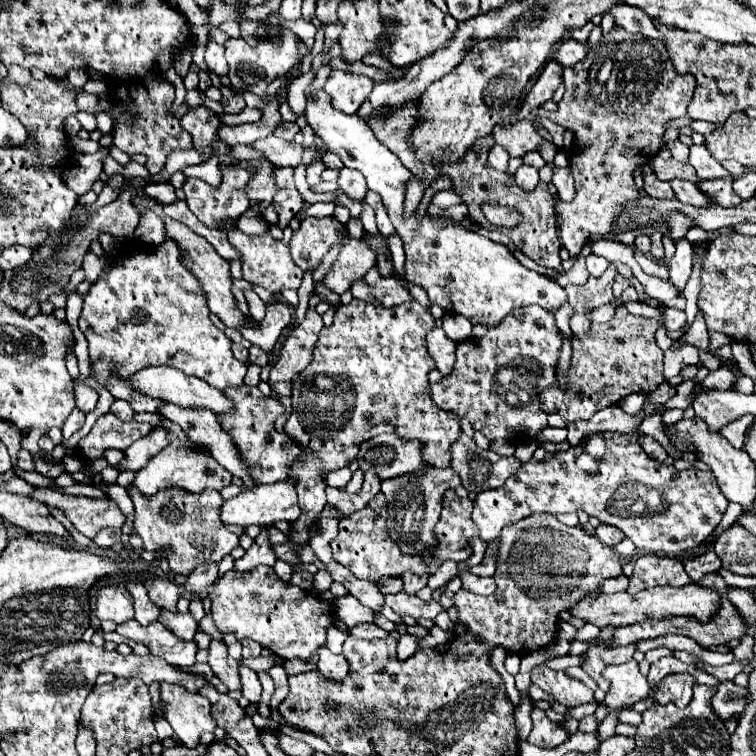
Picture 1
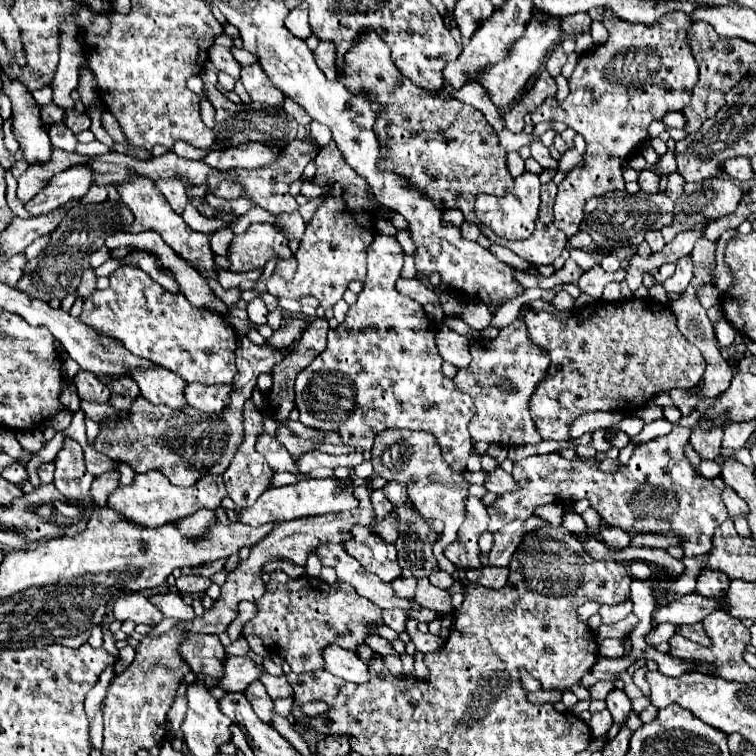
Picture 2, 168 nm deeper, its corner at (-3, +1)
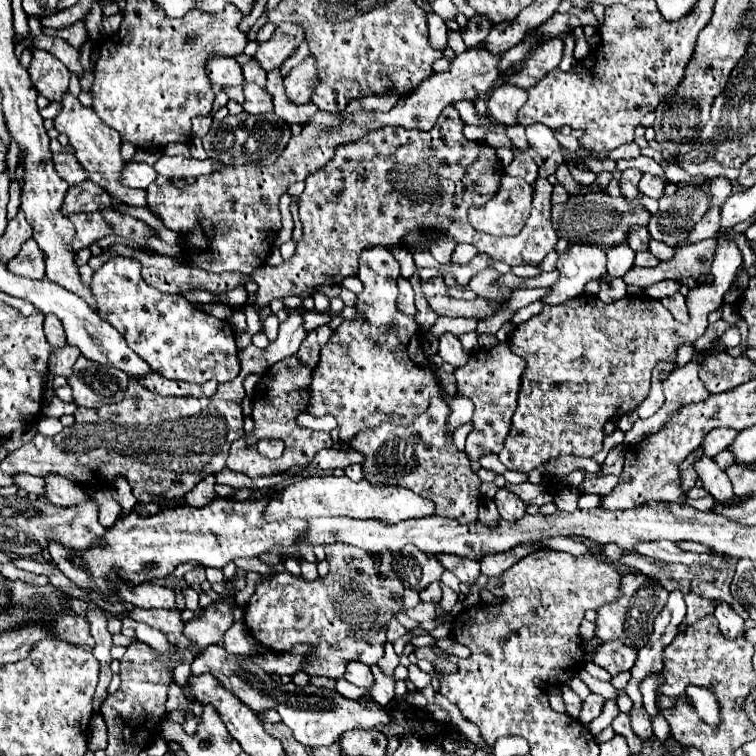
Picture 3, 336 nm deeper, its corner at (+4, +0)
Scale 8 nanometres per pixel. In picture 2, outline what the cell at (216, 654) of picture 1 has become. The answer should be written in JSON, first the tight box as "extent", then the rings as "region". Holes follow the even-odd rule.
{"extent":[244,681,274,725],"region":[[[254,681],[250,683],[250,687],[246,689],[244,693],[248,697],[248,701],[252,703],[254,707],[254,713],[264,721],[264,723],[270,723],[272,725],[272,719],[274,719],[274,703],[272,703],[272,697],[266,693],[266,687],[262,685],[262,681]]]}

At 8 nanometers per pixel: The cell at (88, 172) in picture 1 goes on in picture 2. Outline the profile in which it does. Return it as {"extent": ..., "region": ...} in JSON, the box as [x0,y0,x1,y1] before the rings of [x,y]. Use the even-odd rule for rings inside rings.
{"extent":[26,165,92,217],"region":[[[74,165],[50,179],[50,183],[26,203],[26,211],[32,217],[46,215],[60,205],[84,197],[92,185],[92,171],[86,165]]]}

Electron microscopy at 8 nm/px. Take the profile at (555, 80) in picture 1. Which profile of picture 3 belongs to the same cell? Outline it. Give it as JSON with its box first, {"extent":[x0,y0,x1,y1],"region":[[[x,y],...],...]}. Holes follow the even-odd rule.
{"extent":[487,84,529,126],"region":[[[503,84],[491,94],[491,98],[487,100],[487,108],[495,120],[499,120],[507,126],[515,126],[517,112],[521,106],[525,106],[527,96],[529,96],[529,92],[525,88]]]}

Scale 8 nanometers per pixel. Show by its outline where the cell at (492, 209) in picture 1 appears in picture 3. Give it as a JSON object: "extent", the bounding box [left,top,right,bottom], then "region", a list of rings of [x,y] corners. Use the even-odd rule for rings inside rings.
{"extent":[469,174,533,236],"region":[[[505,174],[499,192],[483,206],[469,208],[469,222],[477,232],[491,236],[517,236],[529,218],[533,186],[523,178]]]}

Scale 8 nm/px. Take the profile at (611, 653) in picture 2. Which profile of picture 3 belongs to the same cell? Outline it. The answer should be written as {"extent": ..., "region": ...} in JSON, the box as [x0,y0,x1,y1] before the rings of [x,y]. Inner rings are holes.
{"extent":[593,639,637,676],"region":[[[620,639],[605,642],[593,652],[593,662],[605,668],[611,676],[629,670],[635,664],[635,658],[637,650],[633,650],[633,646],[625,646]]]}

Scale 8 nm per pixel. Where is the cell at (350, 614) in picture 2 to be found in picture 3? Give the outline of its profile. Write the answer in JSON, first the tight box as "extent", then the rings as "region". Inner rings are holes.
{"extent":[245,544,405,678],"region":[[[331,544],[331,568],[325,578],[309,582],[281,572],[263,580],[245,608],[245,626],[259,644],[271,650],[289,652],[295,644],[311,644],[313,652],[305,656],[303,668],[309,676],[341,678],[345,662],[351,660],[371,666],[383,656],[387,622],[403,606],[405,588],[391,562],[391,550],[383,550],[381,564],[375,564],[361,548]]]}

